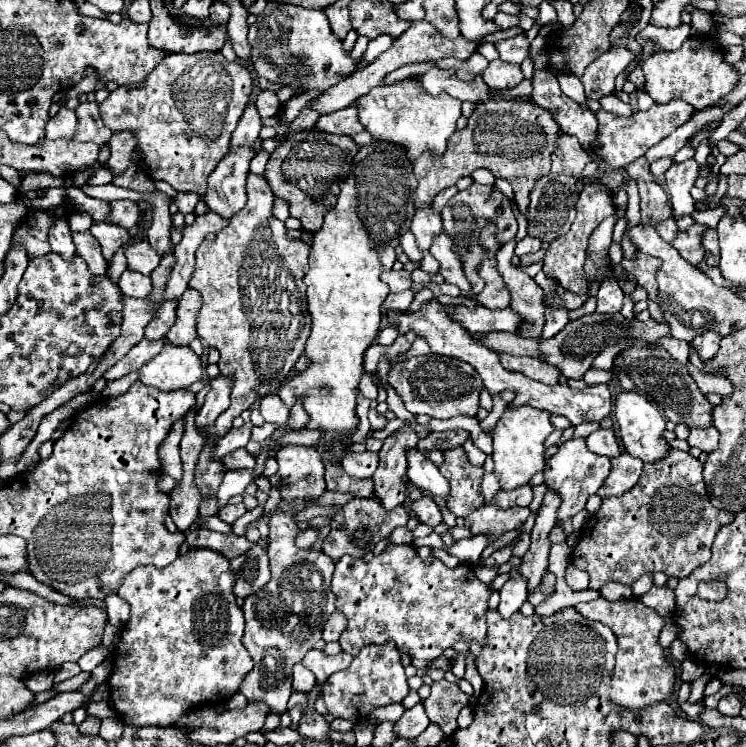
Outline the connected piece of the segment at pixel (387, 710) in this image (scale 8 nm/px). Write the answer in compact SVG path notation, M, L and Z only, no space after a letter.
M394 703L394 705L386 705L386 707L380 707L372 713L372 717L376 721L396 721L402 717L402 713L406 711L406 707L402 703Z

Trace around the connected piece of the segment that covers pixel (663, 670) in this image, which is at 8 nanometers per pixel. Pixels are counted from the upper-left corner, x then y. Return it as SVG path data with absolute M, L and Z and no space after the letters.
M604 597L576 605L580 615L590 621L600 621L608 625L614 635L618 637L618 653L616 653L616 667L612 673L610 695L608 699L620 707L628 707L632 711L644 709L652 703L668 701L676 687L676 663L672 657L666 655L666 649L660 645L658 637L664 625L664 619L650 607L646 607L640 599L620 599L608 601Z

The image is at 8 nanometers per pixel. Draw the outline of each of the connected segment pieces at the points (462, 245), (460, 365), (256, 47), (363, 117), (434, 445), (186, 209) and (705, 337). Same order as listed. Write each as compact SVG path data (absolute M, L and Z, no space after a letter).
M472 185L464 191L458 191L450 203L442 209L442 225L444 225L444 233L454 241L456 253L464 265L464 273L468 277L468 281L472 283L472 291L474 295L478 295L484 289L484 281L480 279L476 265L480 265L480 259L484 259L484 251L480 251L480 227L484 227L484 223L488 223L488 219L492 219L492 223L496 223L496 239L500 239L500 245L514 239L516 231L518 231L518 223L514 219L512 207L510 207L510 199L498 189L498 187L488 187L488 185Z
M430 353L392 363L388 383L398 391L412 415L430 415L438 419L450 419L458 415L474 417L480 409L480 391L484 385L480 379L470 381L470 375L478 377L476 371L470 371L470 363Z
M286 3L266 5L264 13L258 15L254 25L250 25L248 43L252 47L250 65L256 75L270 83L290 87L292 91L300 91L300 87L304 87L304 91L326 91L362 65L362 61L352 59L350 51L344 49L342 39L332 35L330 23L320 9L304 9Z
M408 77L394 85L374 87L368 95L360 97L356 105L358 117L372 137L404 147L408 159L416 161L416 157L424 153L430 153L432 157L444 155L448 137L456 131L456 119L460 117L462 101L450 95L432 97L418 85L414 77Z
M456 429L456 431L444 431L444 433L430 433L428 437L420 439L418 443L418 451L422 451L426 457L430 451L434 449L448 449L448 447L458 447L464 445L470 439L470 433L464 429Z
M176 193L176 197L174 197L174 203L178 205L178 211L180 213L192 213L194 211L194 207L196 207L196 203L200 201L200 197L198 195L192 195L192 193Z
M708 331L708 333L702 333L702 335L694 337L694 339L690 341L690 345L692 345L692 349L696 351L696 355L698 355L700 359L712 359L712 357L716 355L716 351L718 351L720 339L722 339L722 337L720 337L718 333Z

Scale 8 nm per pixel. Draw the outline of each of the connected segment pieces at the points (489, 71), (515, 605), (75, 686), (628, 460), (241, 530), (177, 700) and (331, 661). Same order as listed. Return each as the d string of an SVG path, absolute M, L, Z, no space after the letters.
M496 59L486 67L486 71L482 73L482 79L492 89L508 89L508 87L516 87L524 79L524 75L518 65L510 65Z
M512 575L500 589L498 613L504 619L510 619L526 601L526 581L520 575Z
M82 671L82 673L78 673L76 677L72 677L72 679L68 679L68 681L54 684L53 689L56 689L58 693L76 691L80 689L88 679L90 679L90 673L84 673L84 671Z
M622 453L620 457L612 459L612 473L604 481L604 485L598 489L598 495L604 499L610 495L626 493L632 485L638 483L638 477L642 473L642 465L644 463L640 459L636 459L628 453Z
M263 505L257 506L252 511L246 512L242 517L236 520L234 523L231 524L232 533L238 536L243 536L246 533L247 526L252 521L255 521L260 517L263 510Z
M190 549L186 555L178 557L174 563L170 563L162 569L152 567L152 565L140 565L124 577L122 587L118 589L118 595L130 603L132 611L130 611L130 621L126 623L126 627L120 633L120 643L116 645L116 651L114 651L114 669L108 679L112 705L118 711L124 725L128 725L128 727L148 727L148 725L168 727L168 725L174 725L176 719L180 719L184 713L192 711L194 707L204 705L204 703L214 703L214 701L228 701L232 695L236 695L240 691L240 683L244 681L244 675L248 675L248 671L252 671L252 657L248 657L248 651L242 645L244 615L236 603L236 595L232 593L232 587L234 587L234 575L230 571L228 559L212 549Z
M311 649L304 657L304 666L315 674L318 683L324 684L332 673L349 667L352 659L353 657L344 651L327 656L321 650Z

